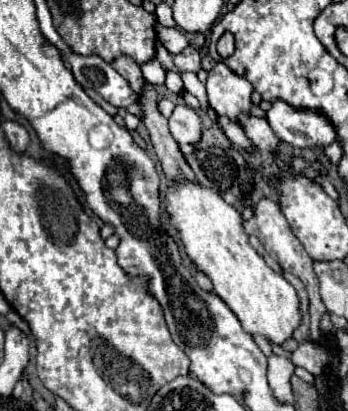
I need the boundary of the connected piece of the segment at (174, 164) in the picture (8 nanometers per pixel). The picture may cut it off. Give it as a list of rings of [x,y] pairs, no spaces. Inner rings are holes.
[[[149,82],[143,84],[143,90],[139,94],[139,104],[143,108],[143,124],[145,124],[147,132],[149,132],[153,150],[155,150],[155,154],[157,154],[161,166],[163,166],[163,172],[167,174],[167,178],[171,178],[171,180],[187,178],[191,182],[197,182],[195,174],[189,168],[185,156],[181,154],[177,142],[169,134],[167,118],[161,116],[159,108],[157,108],[157,104],[159,104],[157,92],[155,92],[155,88]]]

